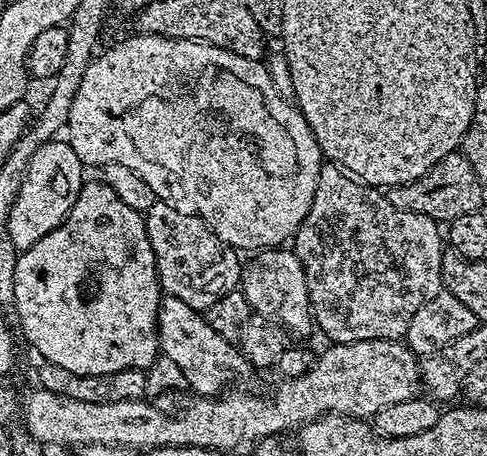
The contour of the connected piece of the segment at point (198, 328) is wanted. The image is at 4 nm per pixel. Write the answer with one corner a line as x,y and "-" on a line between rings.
166,294
158,303
158,344
161,353
184,372
189,389
198,396
217,396
233,387
241,374
252,370
233,341
220,336
199,311
188,308
184,300
176,300
171,294

